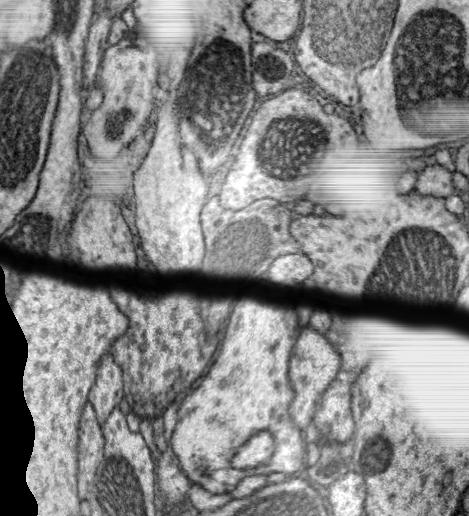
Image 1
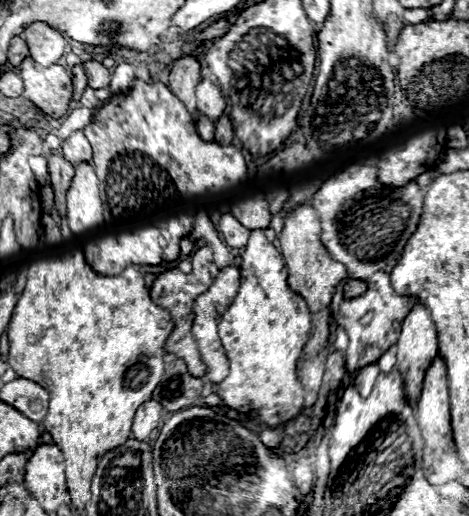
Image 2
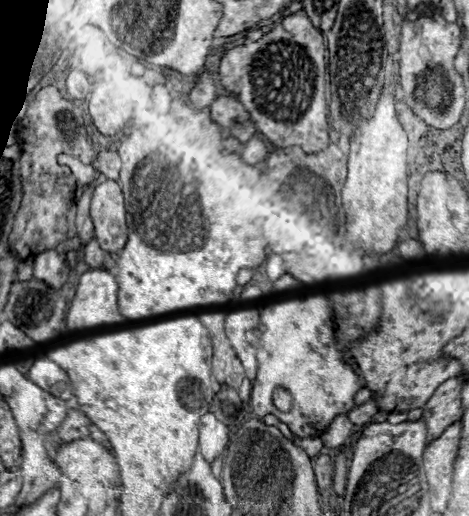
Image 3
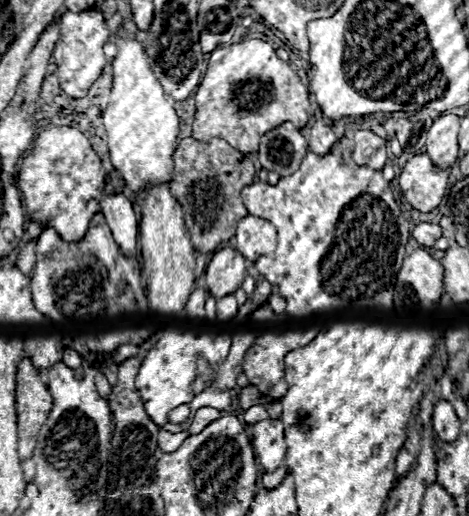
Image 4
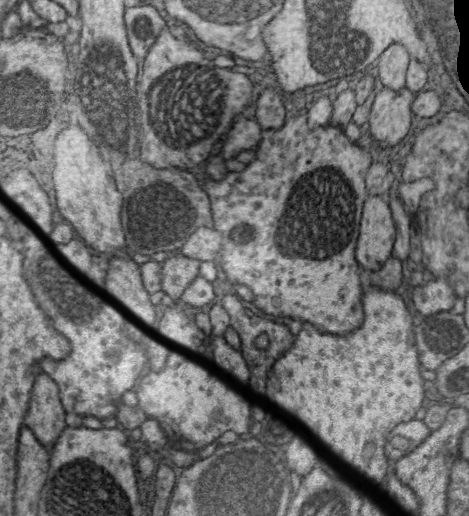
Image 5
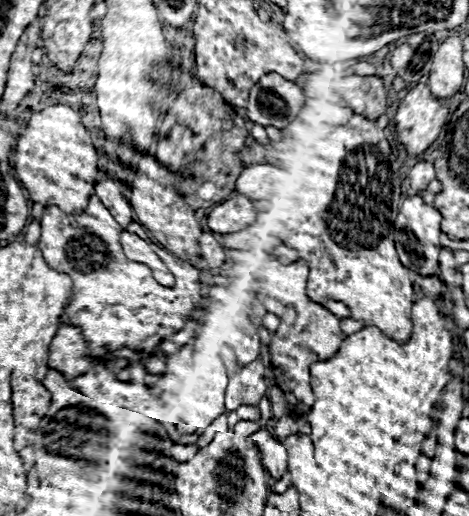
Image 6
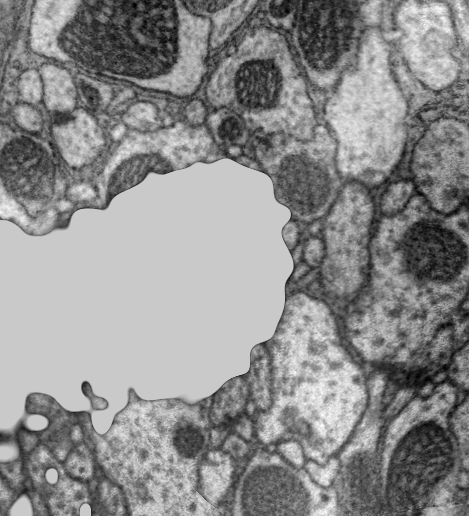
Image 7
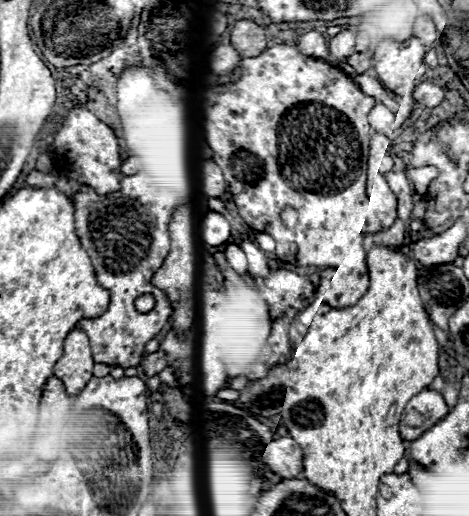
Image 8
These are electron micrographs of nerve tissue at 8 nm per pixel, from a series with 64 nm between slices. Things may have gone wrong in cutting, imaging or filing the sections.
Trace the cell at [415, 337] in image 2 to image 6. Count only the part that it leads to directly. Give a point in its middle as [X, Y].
[67, 354]

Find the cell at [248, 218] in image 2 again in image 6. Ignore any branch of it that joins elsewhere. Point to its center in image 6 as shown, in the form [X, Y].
[229, 217]

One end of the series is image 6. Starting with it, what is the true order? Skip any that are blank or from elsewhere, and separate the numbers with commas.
6, 4, 7, 1, 3, 5, 8, 2

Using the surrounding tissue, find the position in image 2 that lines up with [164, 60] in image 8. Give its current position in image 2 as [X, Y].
[366, 113]

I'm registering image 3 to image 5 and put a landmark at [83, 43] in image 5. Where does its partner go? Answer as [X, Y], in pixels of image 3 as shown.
[380, 20]

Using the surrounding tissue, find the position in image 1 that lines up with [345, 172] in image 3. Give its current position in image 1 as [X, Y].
[201, 221]

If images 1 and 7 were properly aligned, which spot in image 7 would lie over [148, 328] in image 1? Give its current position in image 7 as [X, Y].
[434, 315]

